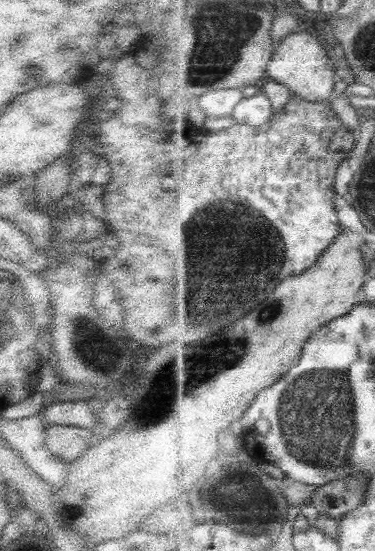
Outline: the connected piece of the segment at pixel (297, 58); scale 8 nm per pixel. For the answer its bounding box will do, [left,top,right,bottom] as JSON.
[267,30,337,102]

